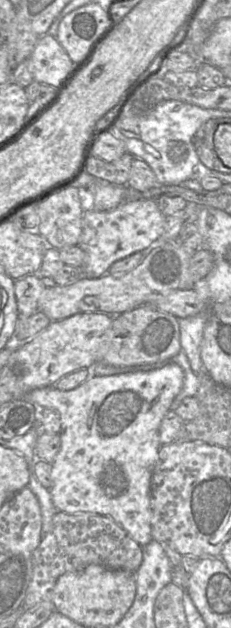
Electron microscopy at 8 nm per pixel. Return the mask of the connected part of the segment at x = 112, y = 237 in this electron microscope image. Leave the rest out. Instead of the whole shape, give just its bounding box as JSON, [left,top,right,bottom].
[77,199,167,277]

